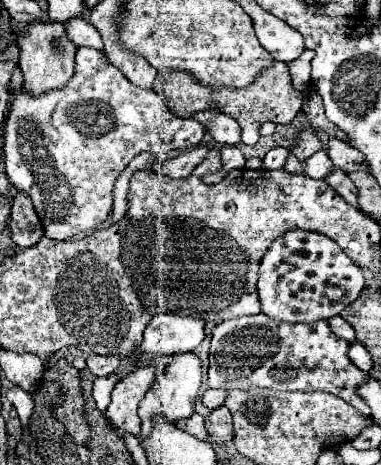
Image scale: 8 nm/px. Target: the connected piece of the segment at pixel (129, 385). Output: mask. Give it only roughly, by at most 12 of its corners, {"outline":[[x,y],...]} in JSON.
{"outline":[[163,365],[117,381],[105,411],[111,429],[139,437],[137,407]]}

